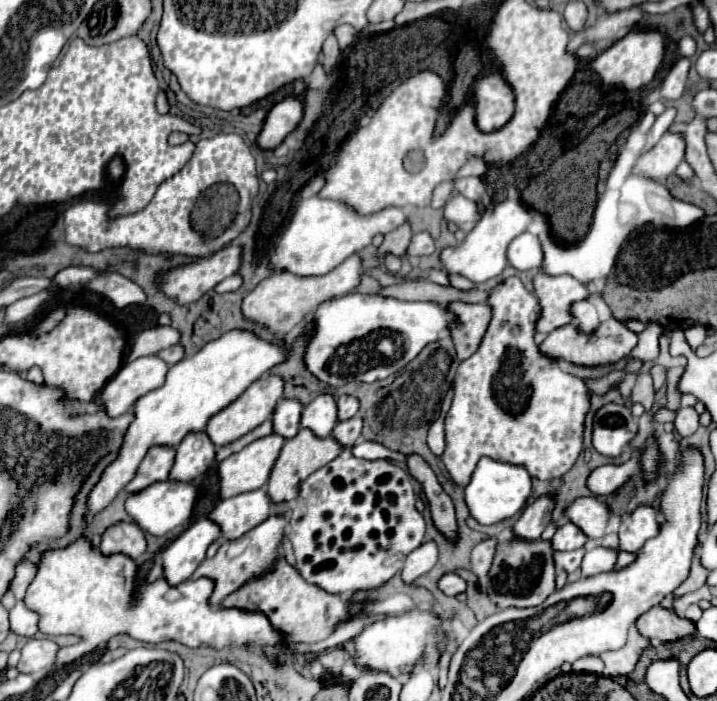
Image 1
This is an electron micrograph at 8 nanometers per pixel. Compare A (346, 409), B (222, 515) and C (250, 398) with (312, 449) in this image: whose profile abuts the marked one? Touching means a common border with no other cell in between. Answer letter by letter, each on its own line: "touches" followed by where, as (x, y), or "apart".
A: apart
B: touches (269, 495)
C: apart

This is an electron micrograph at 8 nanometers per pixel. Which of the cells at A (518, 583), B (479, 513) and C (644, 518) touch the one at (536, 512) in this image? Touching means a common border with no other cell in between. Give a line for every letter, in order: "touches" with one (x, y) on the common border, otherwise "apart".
A: touches (524, 537)
B: touches (523, 508)
C: apart

